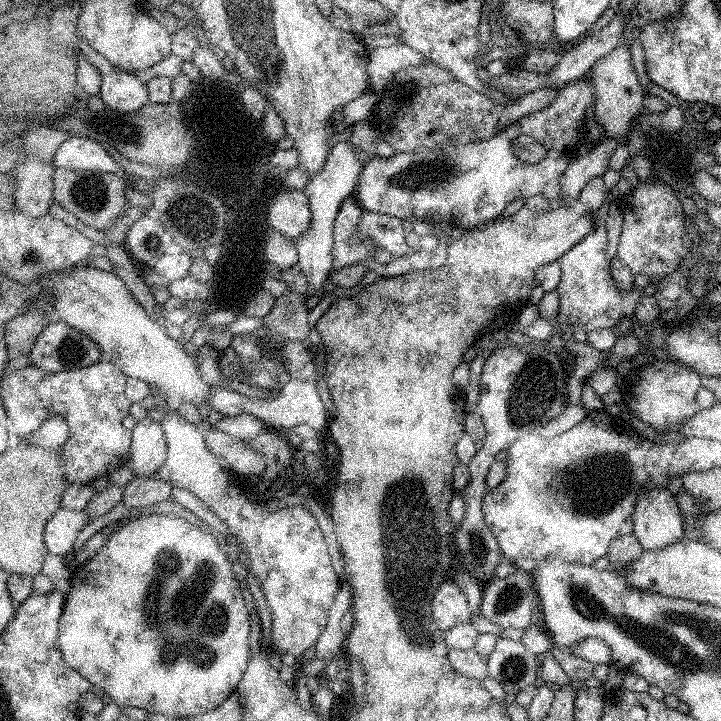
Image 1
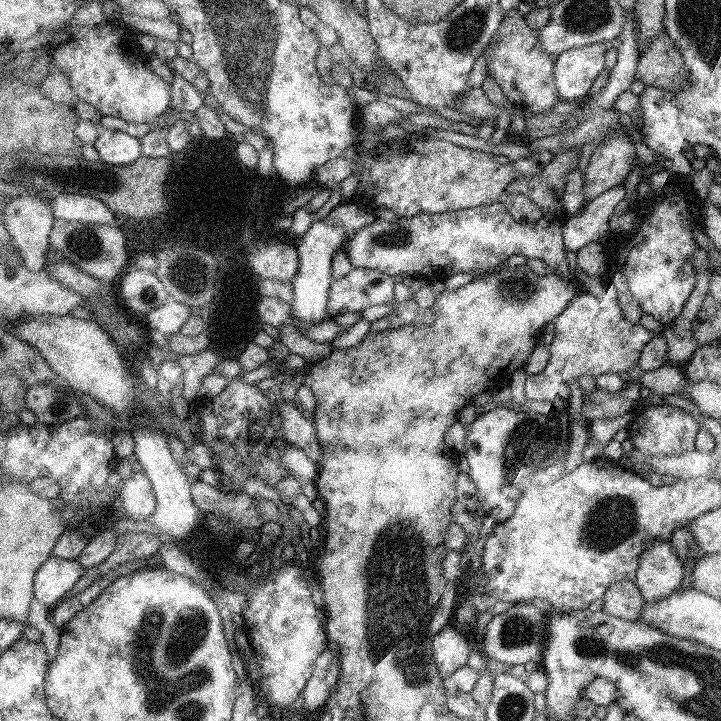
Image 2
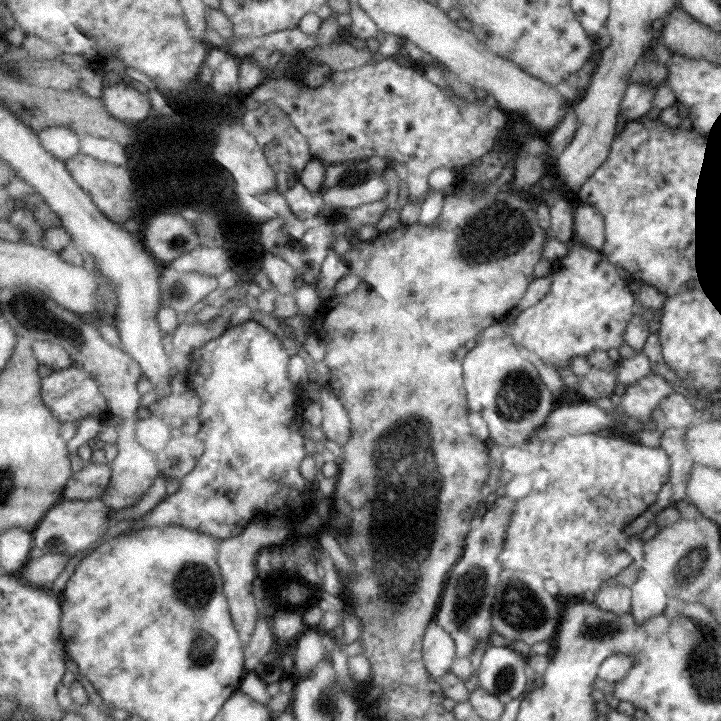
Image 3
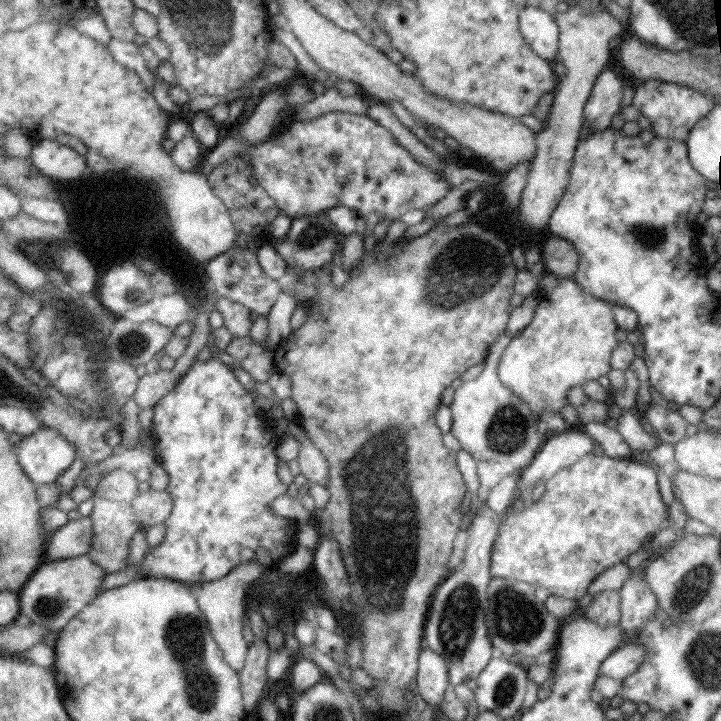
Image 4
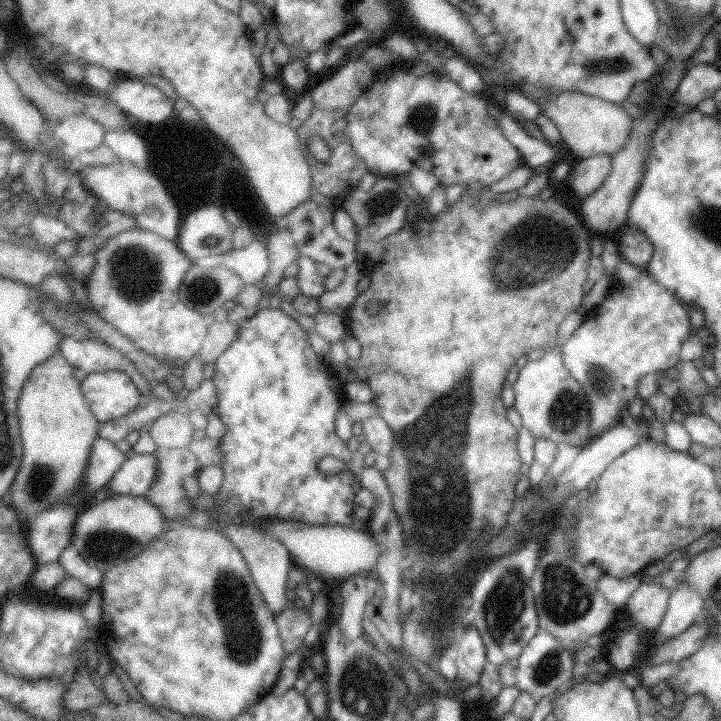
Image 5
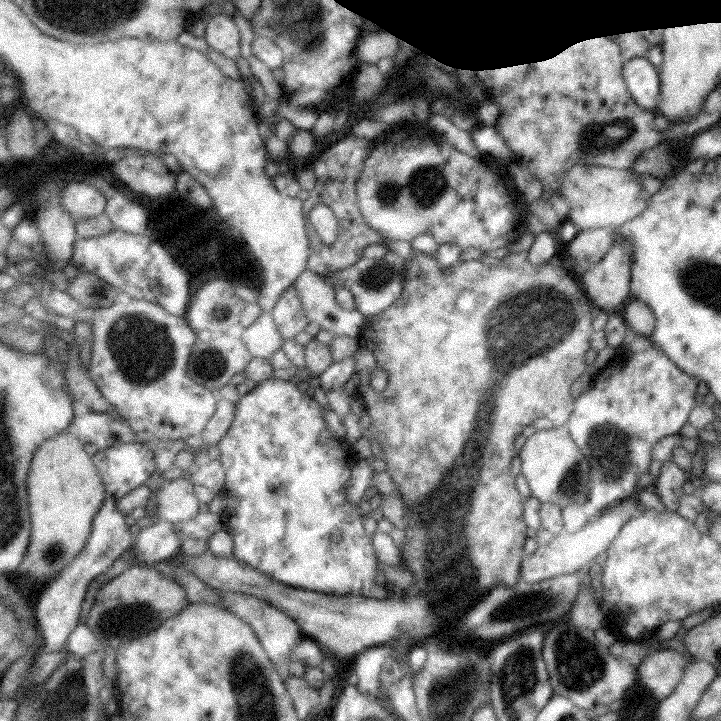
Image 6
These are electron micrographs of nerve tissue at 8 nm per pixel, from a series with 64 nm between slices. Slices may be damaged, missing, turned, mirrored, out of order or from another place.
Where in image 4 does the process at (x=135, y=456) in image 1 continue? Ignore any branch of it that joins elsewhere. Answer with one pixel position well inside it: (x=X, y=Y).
(x=120, y=486)

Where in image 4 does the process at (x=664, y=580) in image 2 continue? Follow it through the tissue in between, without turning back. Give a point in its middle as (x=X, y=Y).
(x=640, y=603)

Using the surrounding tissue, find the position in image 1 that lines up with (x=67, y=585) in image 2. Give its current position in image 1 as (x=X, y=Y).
(x=80, y=533)

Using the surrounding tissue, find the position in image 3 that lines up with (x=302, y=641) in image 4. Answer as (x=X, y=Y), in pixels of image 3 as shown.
(x=311, y=606)

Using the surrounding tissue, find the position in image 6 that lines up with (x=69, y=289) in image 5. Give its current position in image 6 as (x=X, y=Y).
(x=75, y=364)

